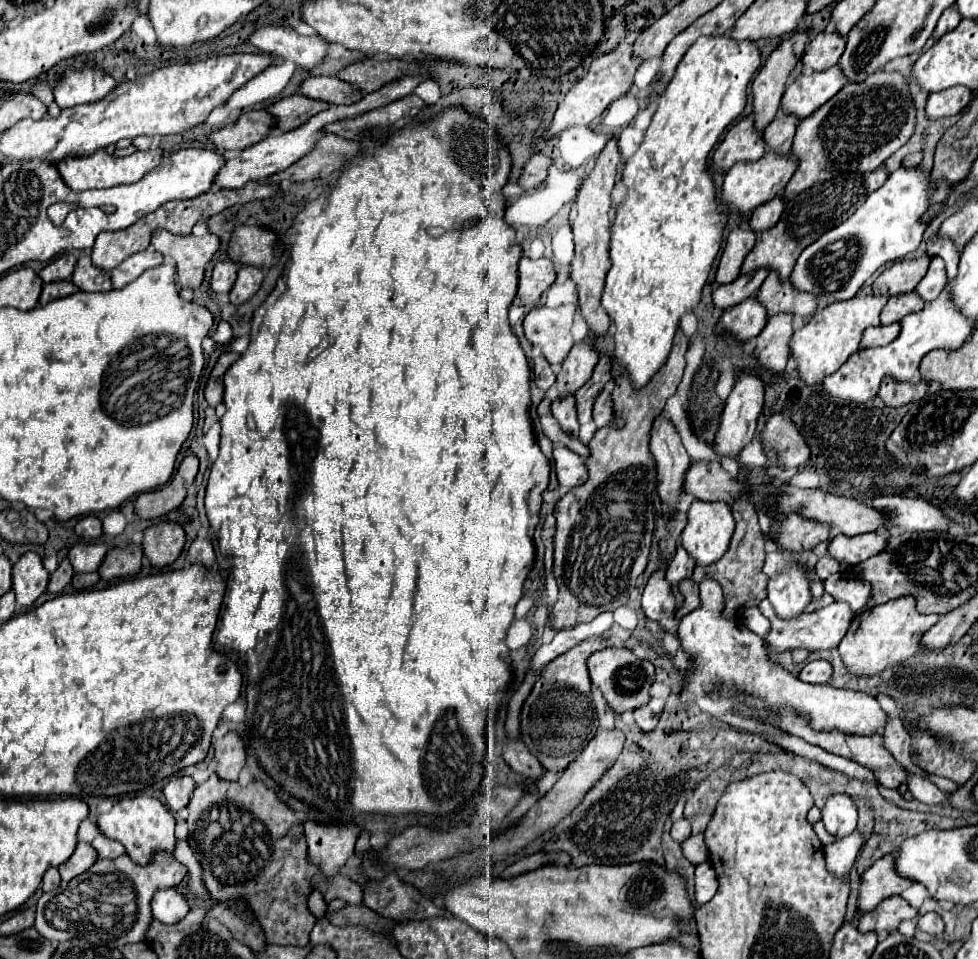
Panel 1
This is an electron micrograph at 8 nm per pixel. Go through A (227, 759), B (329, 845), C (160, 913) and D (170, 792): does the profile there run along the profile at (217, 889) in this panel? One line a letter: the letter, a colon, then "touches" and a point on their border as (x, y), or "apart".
A: touches (224, 780)
B: touches (307, 849)
C: apart
D: touches (191, 797)

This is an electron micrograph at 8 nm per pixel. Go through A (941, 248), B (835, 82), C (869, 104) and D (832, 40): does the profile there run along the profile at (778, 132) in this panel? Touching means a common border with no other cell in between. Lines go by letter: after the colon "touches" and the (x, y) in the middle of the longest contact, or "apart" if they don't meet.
A: apart
B: touches (789, 114)
C: touches (793, 137)
D: apart

